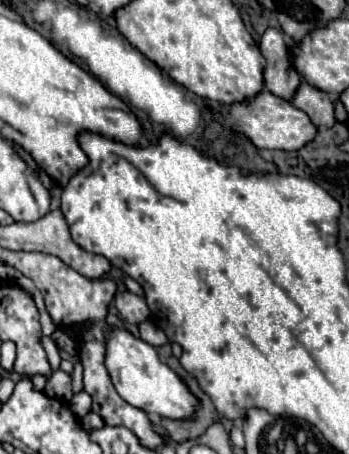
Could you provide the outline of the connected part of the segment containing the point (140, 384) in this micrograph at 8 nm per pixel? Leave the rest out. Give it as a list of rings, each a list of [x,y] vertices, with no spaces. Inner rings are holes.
[[[111,328],[107,334],[107,348],[105,348],[105,366],[109,370],[109,376],[113,380],[115,390],[123,400],[127,400],[131,406],[147,412],[147,414],[159,414],[161,418],[191,418],[197,408],[197,398],[187,390],[185,382],[163,362],[159,362],[159,356],[155,348],[141,338],[135,338],[129,330]]]

